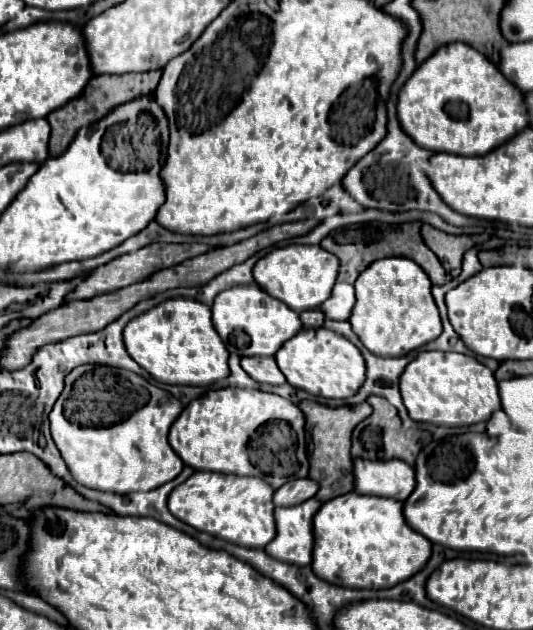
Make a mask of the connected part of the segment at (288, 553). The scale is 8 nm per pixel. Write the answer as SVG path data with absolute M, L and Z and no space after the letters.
M317 498L299 506L277 508L277 536L265 546L267 554L279 558L281 562L309 566L313 554L313 516L319 508L321 502Z

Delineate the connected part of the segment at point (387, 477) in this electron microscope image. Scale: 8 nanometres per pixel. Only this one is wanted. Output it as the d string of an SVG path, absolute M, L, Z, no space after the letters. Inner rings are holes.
M355 460L355 490L359 494L389 496L405 502L415 488L415 472L403 460Z

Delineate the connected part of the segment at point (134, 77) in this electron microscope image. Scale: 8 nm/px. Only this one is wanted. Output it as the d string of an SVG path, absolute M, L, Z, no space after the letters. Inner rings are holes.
M151 70L145 74L103 74L103 76L93 76L85 88L85 92L79 98L73 98L71 102L67 102L65 106L53 110L47 120L51 124L51 140L49 140L49 156L59 156L67 150L67 146L71 144L71 140L75 138L77 130L83 126L89 126L93 122L97 122L99 118L103 118L113 106L123 104L133 100L139 94L151 94L161 78L161 70Z

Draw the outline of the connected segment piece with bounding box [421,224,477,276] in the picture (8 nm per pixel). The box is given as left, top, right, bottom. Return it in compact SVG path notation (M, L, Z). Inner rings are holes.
M423 224L421 226L421 236L423 236L425 244L441 258L443 268L451 276L459 276L463 254L477 244L473 240L473 236L467 236L467 234L463 234L463 236L445 234L445 232L429 226L429 224Z

